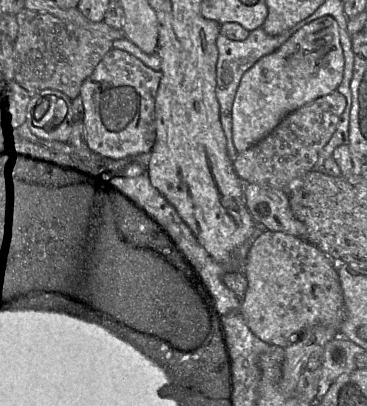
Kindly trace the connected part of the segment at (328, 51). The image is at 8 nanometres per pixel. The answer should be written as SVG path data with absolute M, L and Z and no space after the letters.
M322 16L293 33L277 50L261 57L242 76L232 106L232 138L238 153L266 137L291 112L337 90L344 74L344 53L336 20Z

